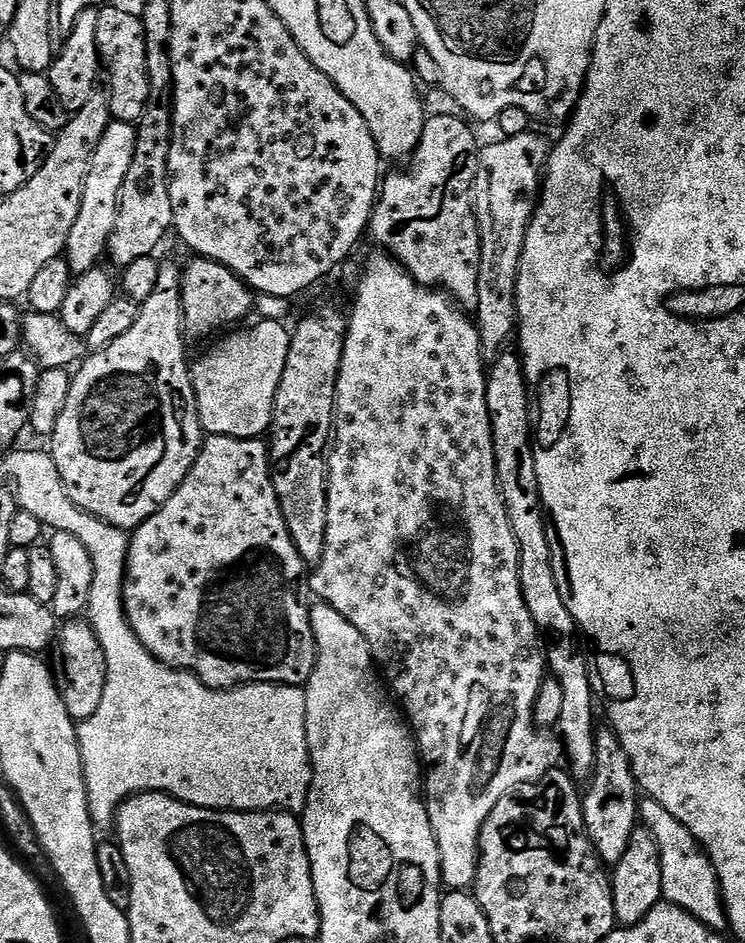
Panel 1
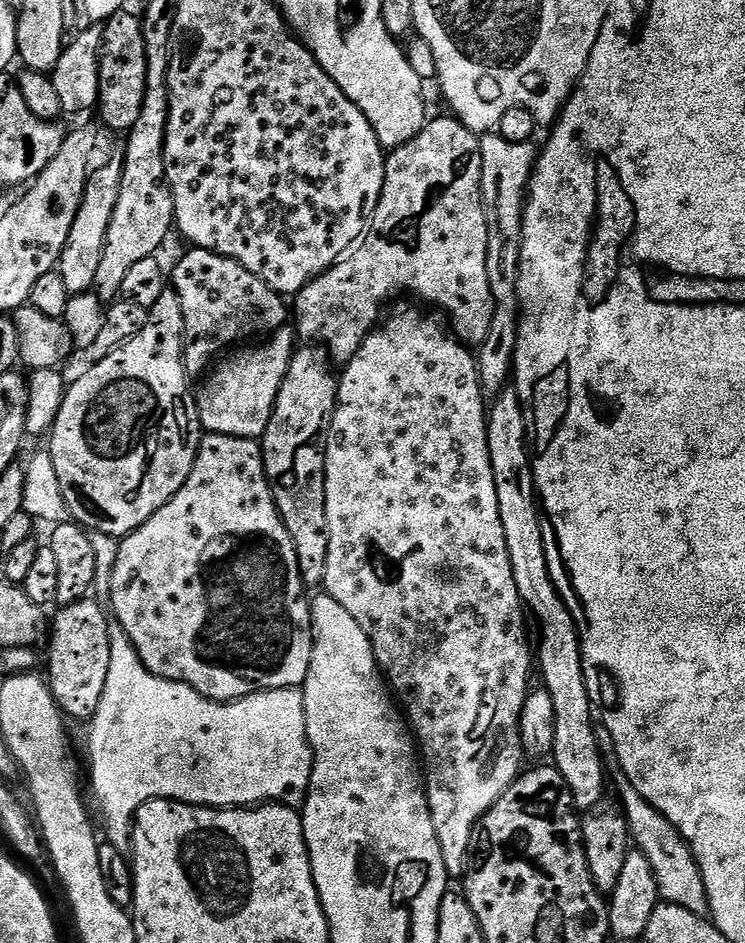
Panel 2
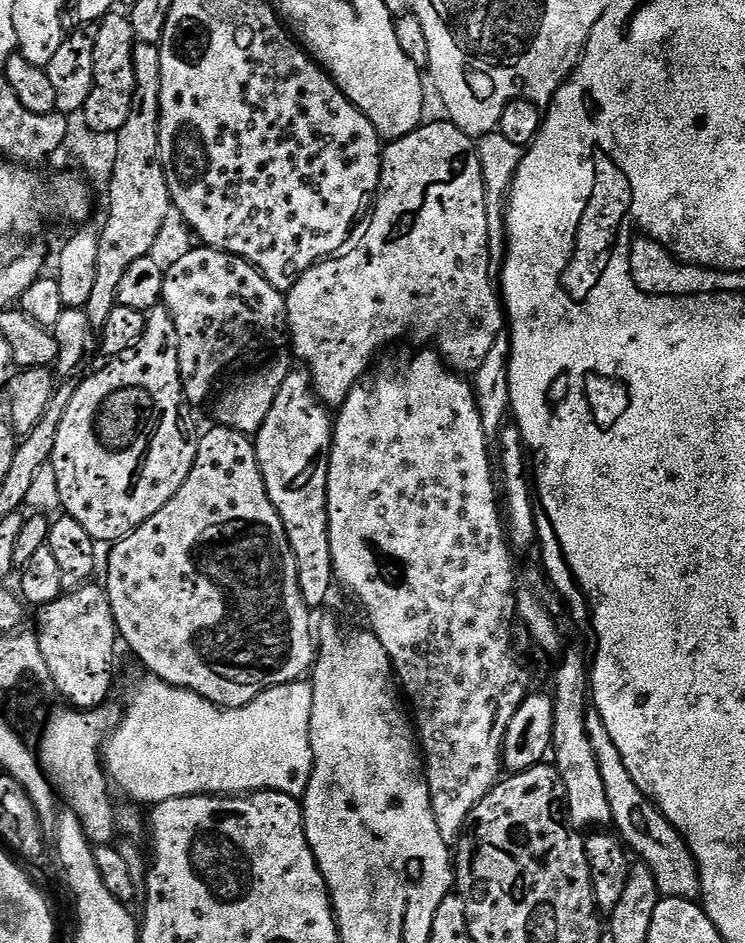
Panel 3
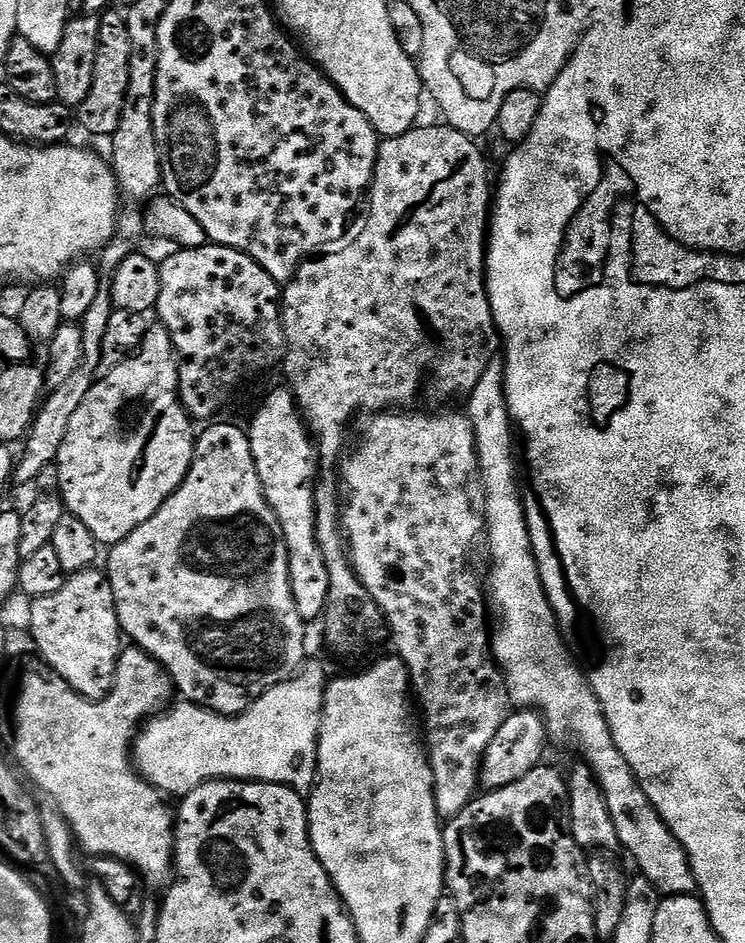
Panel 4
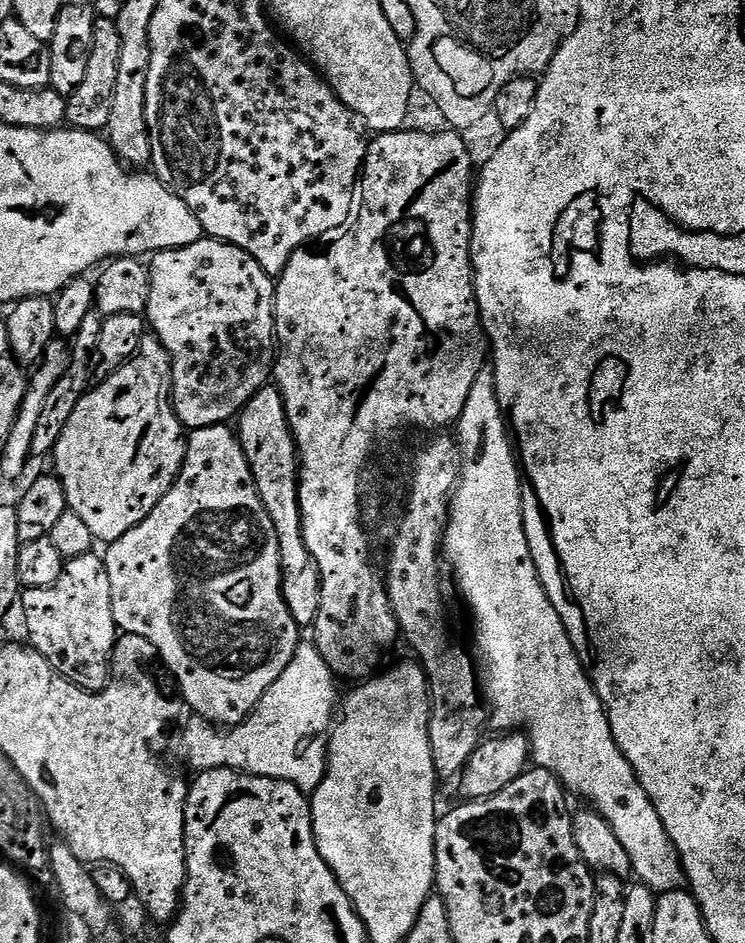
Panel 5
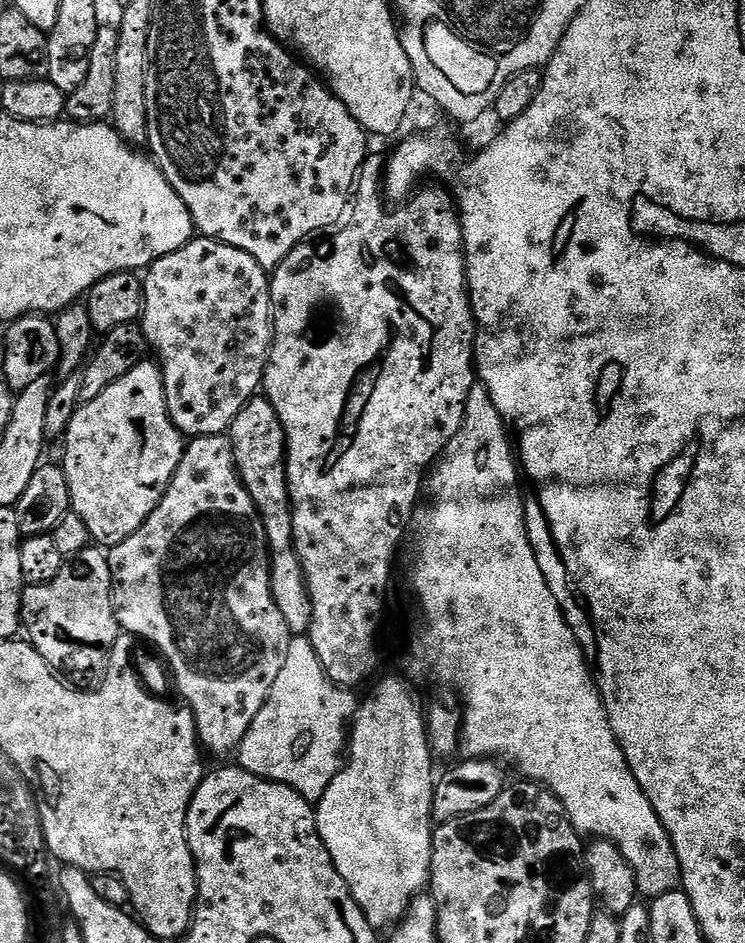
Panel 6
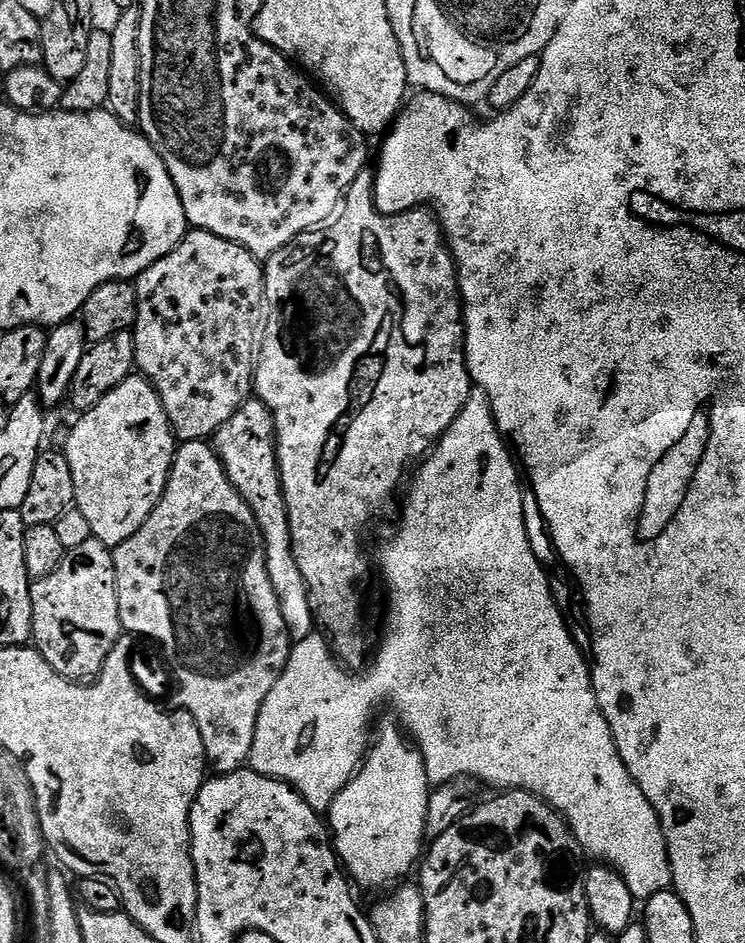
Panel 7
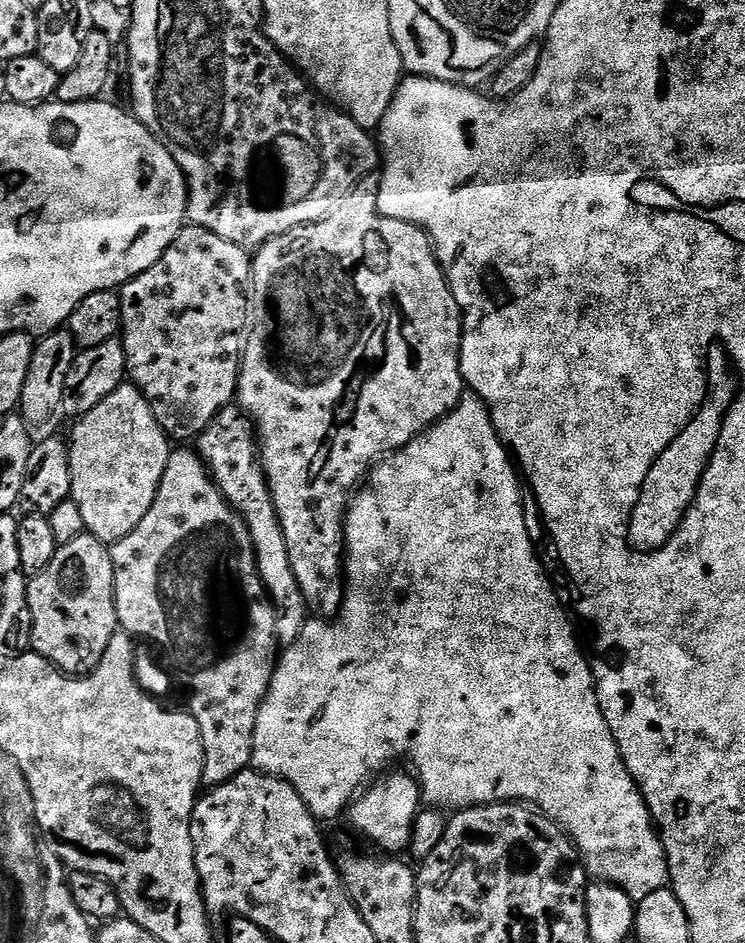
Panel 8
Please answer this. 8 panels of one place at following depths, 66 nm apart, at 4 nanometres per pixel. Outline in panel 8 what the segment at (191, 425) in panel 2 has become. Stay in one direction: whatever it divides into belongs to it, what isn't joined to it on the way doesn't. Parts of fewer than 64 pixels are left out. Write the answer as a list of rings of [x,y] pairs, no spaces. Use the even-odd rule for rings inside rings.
[[[121,384],[110,398],[106,398],[94,410],[75,421],[76,429],[70,435],[70,478],[72,479],[71,499],[82,514],[84,531],[87,535],[98,538],[103,544],[113,545],[126,538],[130,530],[146,518],[146,510],[156,500],[162,474],[166,474],[166,462],[170,451],[170,437],[158,426],[150,402],[139,392],[135,384]]]

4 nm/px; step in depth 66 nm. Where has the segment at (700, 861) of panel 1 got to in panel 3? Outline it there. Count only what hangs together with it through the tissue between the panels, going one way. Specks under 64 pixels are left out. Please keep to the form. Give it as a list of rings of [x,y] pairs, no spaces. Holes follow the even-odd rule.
[[[589,715],[588,733],[598,758],[598,766],[602,769],[602,778],[606,781],[612,824],[620,839],[635,855],[637,852],[644,859],[641,861],[654,874],[661,897],[685,896],[687,900],[696,900],[700,896],[700,871],[696,868],[696,860],[688,843],[659,808],[644,797],[642,790],[634,786],[634,778],[630,778],[630,770],[626,770],[626,762],[622,762],[622,754],[618,754],[618,746],[614,746],[600,716]]]

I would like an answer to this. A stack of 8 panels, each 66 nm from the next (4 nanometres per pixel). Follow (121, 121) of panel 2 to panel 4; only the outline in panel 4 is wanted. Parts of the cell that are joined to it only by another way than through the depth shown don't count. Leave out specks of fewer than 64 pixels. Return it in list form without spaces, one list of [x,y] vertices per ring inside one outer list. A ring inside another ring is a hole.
[[[105,10],[99,13],[98,54],[94,54],[94,82],[90,82],[90,94],[86,102],[75,109],[74,120],[91,135],[112,136],[122,117],[124,97],[127,94],[128,66],[130,64],[130,30],[126,30],[123,11]]]

